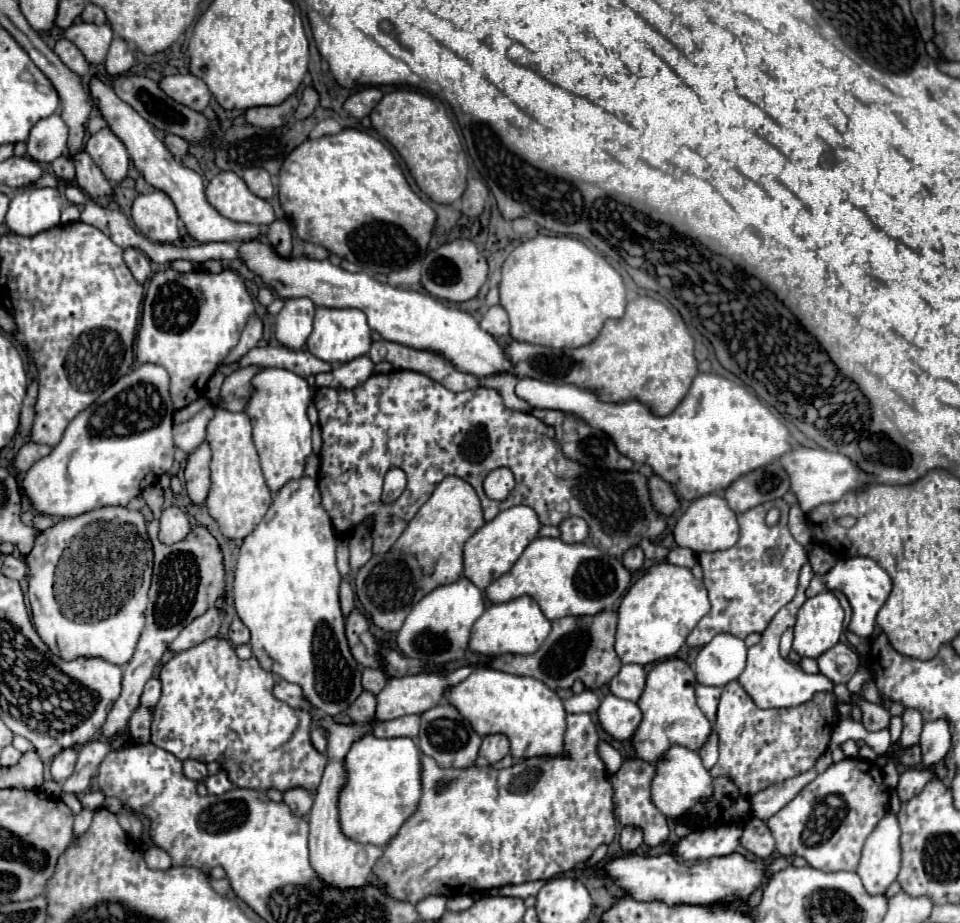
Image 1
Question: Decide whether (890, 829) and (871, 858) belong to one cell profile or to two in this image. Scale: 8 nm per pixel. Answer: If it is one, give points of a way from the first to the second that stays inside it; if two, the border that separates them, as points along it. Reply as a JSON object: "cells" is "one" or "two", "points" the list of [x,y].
{"cells":"one","points":[[885,845]]}

